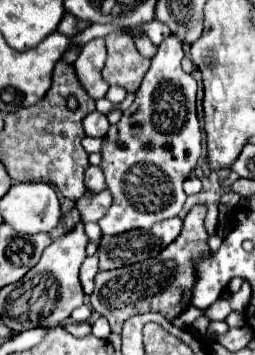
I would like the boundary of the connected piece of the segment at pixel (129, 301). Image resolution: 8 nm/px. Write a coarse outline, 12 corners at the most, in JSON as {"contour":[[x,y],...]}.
{"contour":[[205,207],[155,259],[97,273],[91,305],[119,335],[191,305],[193,259],[209,253]]}

